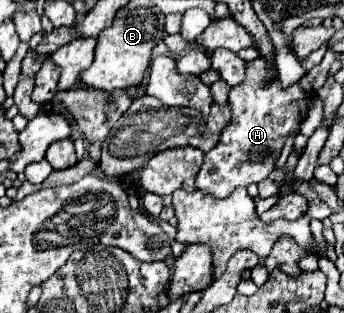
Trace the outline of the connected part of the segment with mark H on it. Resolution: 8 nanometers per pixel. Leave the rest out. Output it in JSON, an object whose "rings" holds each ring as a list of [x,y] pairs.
{"rings":[[[257,58],[247,62],[245,82],[229,92],[229,104],[233,118],[229,126],[223,128],[219,142],[213,150],[205,154],[203,166],[197,174],[197,190],[213,198],[225,198],[239,186],[259,184],[275,168],[275,160],[287,140],[289,132],[299,128],[309,110],[307,92],[295,84],[287,90],[281,88],[279,78],[271,84],[265,84],[265,60]]]}

